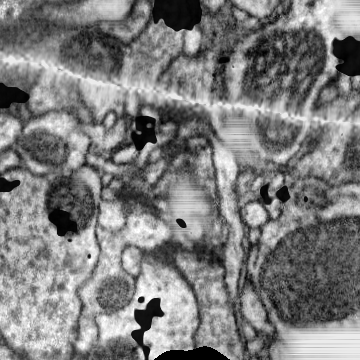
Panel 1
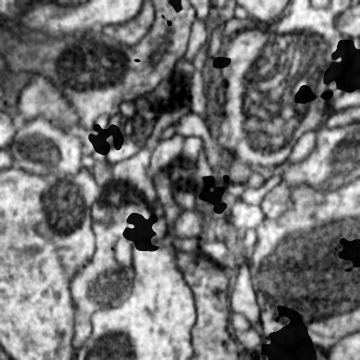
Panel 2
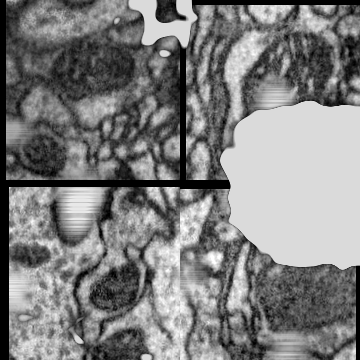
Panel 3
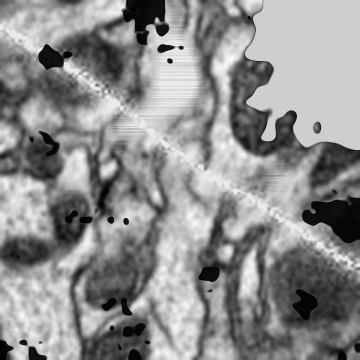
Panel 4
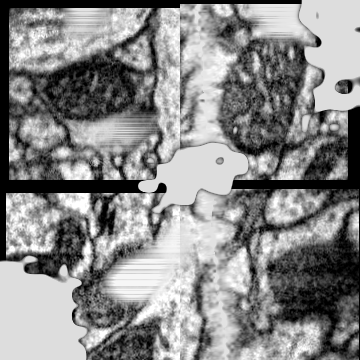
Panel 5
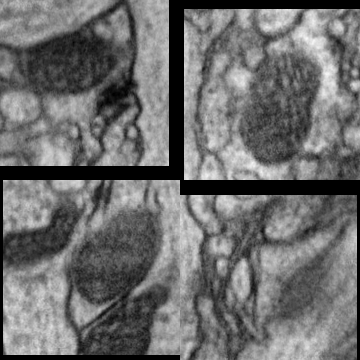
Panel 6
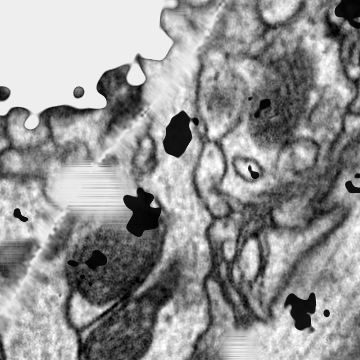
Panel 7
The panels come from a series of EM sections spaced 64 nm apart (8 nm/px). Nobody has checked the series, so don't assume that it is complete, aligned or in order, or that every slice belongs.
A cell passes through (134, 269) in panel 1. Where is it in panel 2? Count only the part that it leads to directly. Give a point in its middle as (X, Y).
(124, 250)

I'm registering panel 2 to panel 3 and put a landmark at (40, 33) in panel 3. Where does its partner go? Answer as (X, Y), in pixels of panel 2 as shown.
(35, 33)

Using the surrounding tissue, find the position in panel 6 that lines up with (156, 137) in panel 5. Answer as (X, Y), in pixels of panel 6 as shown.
(136, 108)

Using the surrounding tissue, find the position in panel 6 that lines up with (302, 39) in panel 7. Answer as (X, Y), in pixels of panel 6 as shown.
(303, 52)

